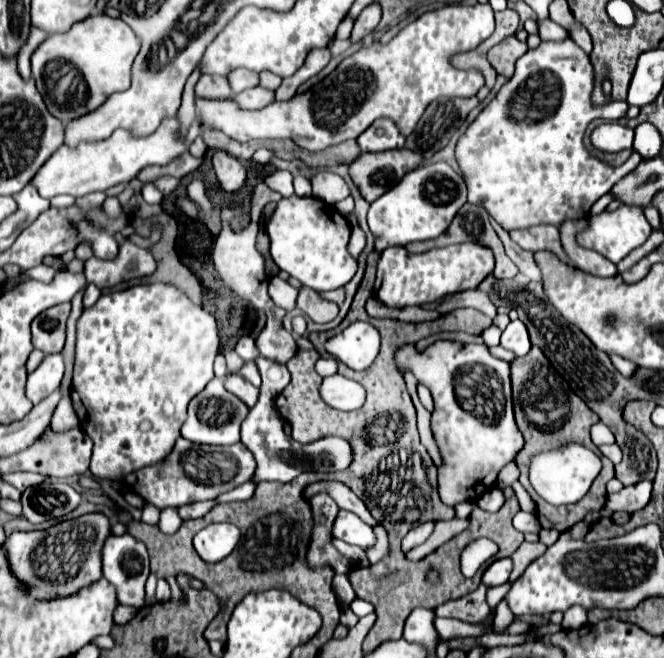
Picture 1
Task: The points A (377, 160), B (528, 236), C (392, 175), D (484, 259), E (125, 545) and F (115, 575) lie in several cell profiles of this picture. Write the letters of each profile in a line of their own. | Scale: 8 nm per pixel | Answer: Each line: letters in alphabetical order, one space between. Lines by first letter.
A C
B
D
E F

